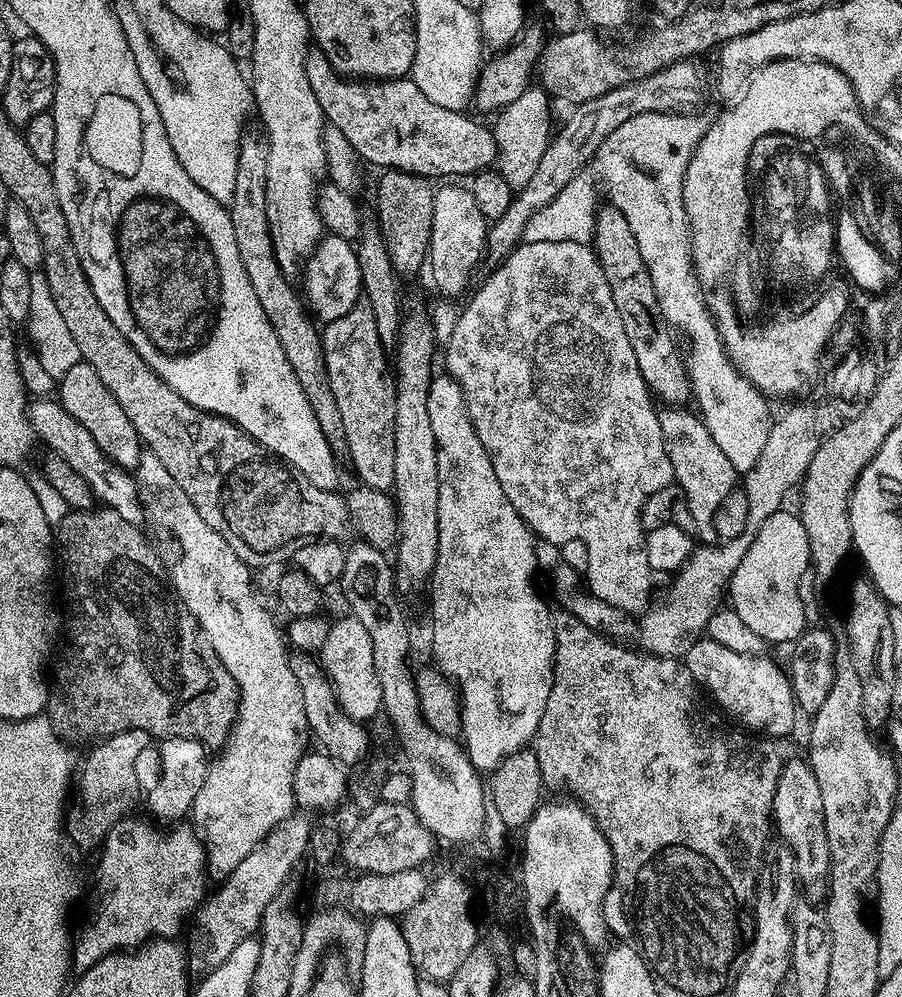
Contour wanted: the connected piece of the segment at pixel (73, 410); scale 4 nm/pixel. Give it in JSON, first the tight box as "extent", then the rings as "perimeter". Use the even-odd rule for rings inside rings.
{"extent":[58,362,142,470],"perimeter":[[[86,362],[70,366],[64,376],[59,377],[58,384],[64,387],[64,393],[58,396],[60,405],[71,416],[78,418],[86,430],[94,430],[94,442],[98,442],[105,454],[107,454],[119,468],[134,470],[140,464],[142,455],[142,441],[136,432],[136,427],[130,422],[126,410],[116,401],[116,396],[102,382],[98,376],[98,370]]]}

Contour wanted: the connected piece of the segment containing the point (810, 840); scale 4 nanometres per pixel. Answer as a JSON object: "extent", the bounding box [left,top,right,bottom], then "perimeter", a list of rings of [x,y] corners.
{"extent":[771,759,831,885],"perimeter":[[[803,759],[792,760],[783,765],[772,799],[771,819],[780,831],[779,839],[787,844],[796,859],[796,875],[808,884],[823,885],[831,870],[830,846],[824,833],[822,814],[822,789],[814,778],[812,765]]]}

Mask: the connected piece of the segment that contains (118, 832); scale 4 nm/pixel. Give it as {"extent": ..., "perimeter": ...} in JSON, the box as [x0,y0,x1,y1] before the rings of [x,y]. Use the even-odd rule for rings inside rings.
{"extent":[70,818,206,969],"perimeter":[[[124,818],[121,819],[119,824],[115,824],[111,830],[108,831],[108,835],[104,837],[102,841],[102,847],[99,849],[98,855],[100,855],[100,865],[97,866],[96,868],[96,897],[93,898],[92,900],[92,909],[89,910],[88,912],[88,917],[85,918],[84,920],[84,925],[81,926],[80,928],[80,937],[77,938],[75,937],[74,943],[71,945],[70,948],[70,960],[73,965],[76,964],[82,964],[85,969],[90,968],[94,966],[98,961],[100,961],[102,958],[106,958],[110,954],[114,954],[115,952],[127,952],[129,950],[135,950],[141,946],[144,946],[149,943],[153,938],[174,938],[178,936],[178,932],[180,930],[180,927],[183,926],[184,924],[184,919],[187,918],[188,915],[190,917],[197,911],[197,909],[200,908],[202,901],[205,899],[206,893],[204,894],[204,874],[206,875],[206,861],[205,861],[205,847],[201,843],[200,837],[196,835],[195,831],[191,827],[187,828],[176,828],[180,826],[172,826],[169,828],[172,828],[169,830],[169,832],[164,832],[159,836],[158,833],[155,832],[154,829],[151,828],[150,825],[148,824],[139,824],[138,821],[136,820],[128,820],[129,818]]]}

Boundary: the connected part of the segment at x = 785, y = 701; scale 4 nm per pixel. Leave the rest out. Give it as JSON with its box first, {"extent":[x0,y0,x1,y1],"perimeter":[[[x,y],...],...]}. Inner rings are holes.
{"extent":[684,636,798,738],"perimeter":[[[703,636],[688,650],[684,663],[696,682],[704,687],[710,696],[714,696],[713,701],[730,718],[736,718],[736,722],[743,727],[772,738],[786,736],[793,730],[798,709],[793,698],[791,680],[767,655],[734,652]]]}

